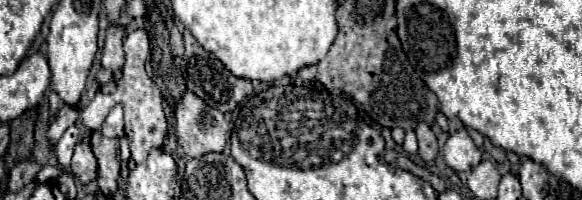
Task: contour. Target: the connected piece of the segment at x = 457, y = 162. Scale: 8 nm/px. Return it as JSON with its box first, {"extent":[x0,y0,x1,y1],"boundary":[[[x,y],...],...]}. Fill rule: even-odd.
{"extent":[444,131,480,173],"boundary":[[[456,131],[444,143],[444,161],[456,173],[470,173],[480,163],[480,149],[466,131]]]}

